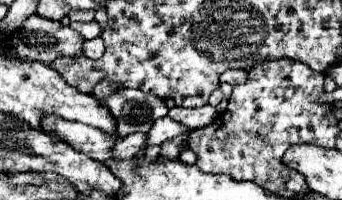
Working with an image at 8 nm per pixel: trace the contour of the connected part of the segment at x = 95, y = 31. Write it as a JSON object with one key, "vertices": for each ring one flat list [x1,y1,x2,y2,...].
{"vertices":[[91,21,91,23,71,23,71,27,73,27,83,39,95,39,95,37,101,33,97,21]]}

